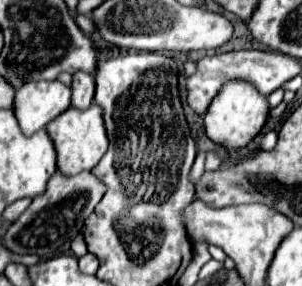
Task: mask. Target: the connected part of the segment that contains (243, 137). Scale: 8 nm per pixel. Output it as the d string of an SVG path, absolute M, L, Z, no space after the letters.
M227 81L203 117L207 137L227 151L245 149L263 129L269 113L267 97L245 81Z

